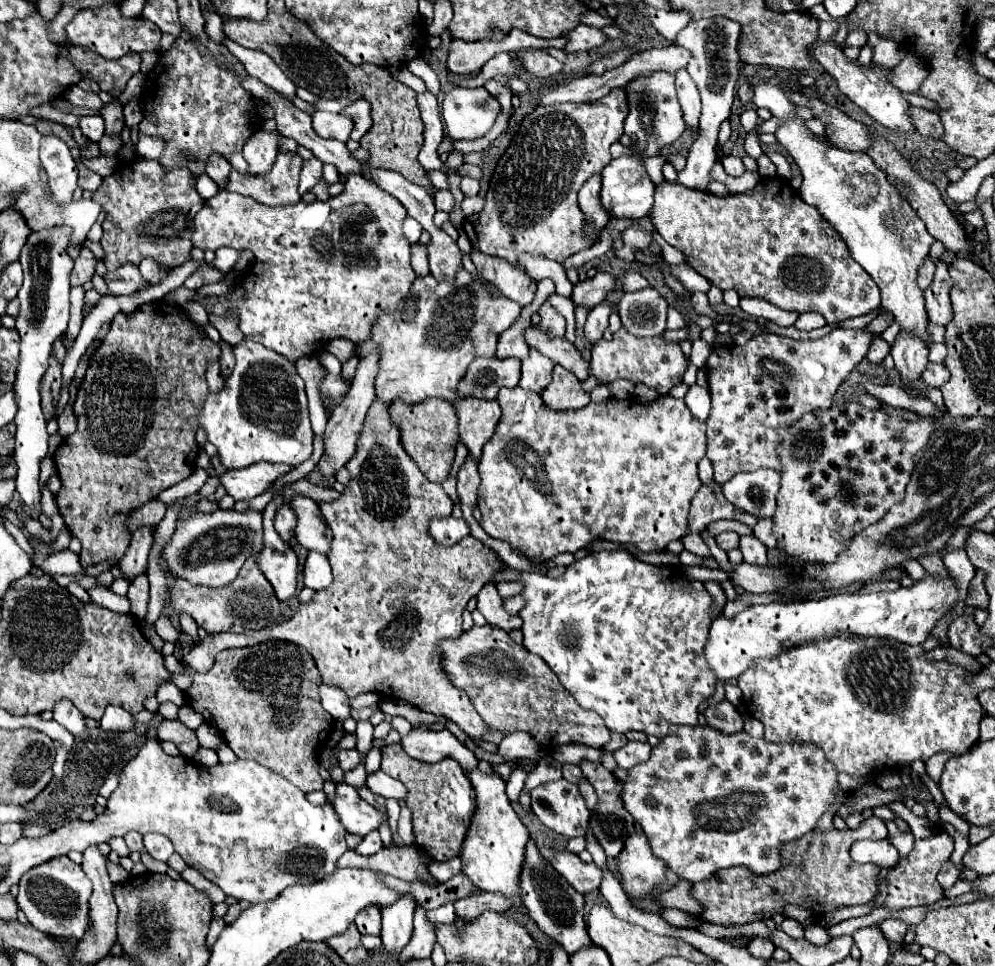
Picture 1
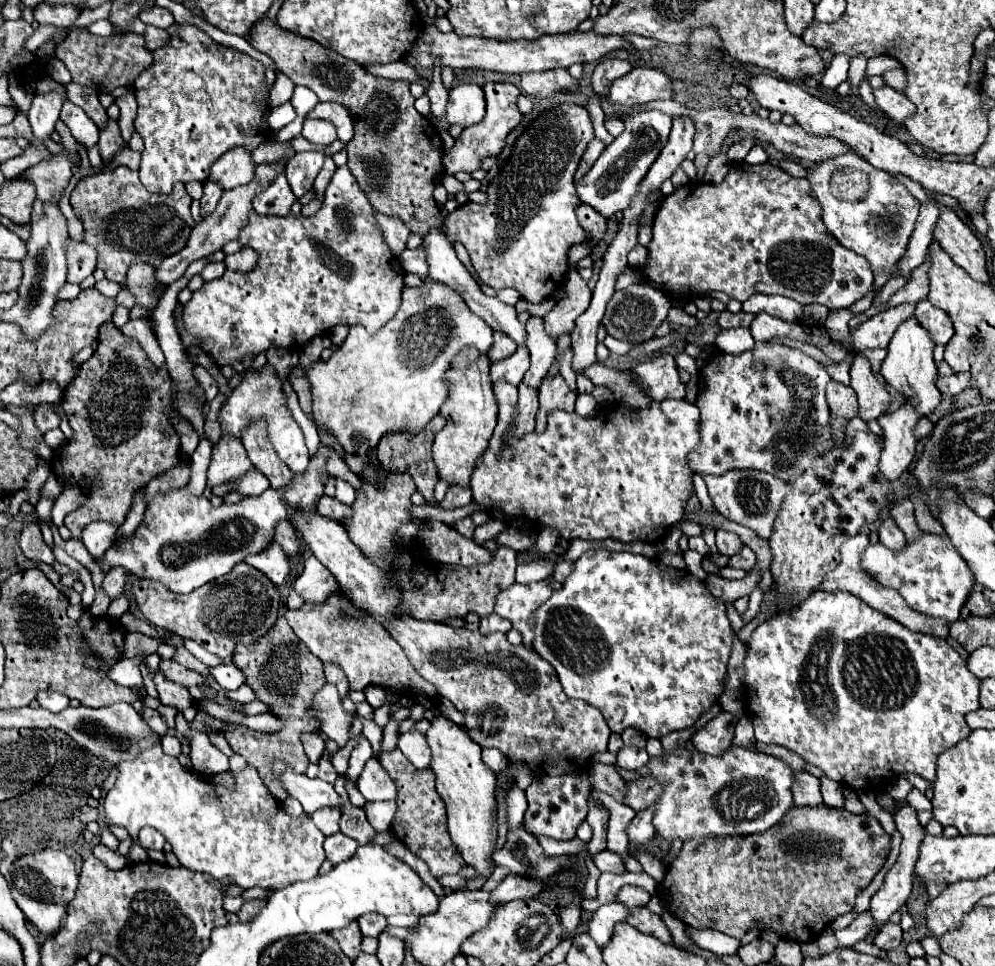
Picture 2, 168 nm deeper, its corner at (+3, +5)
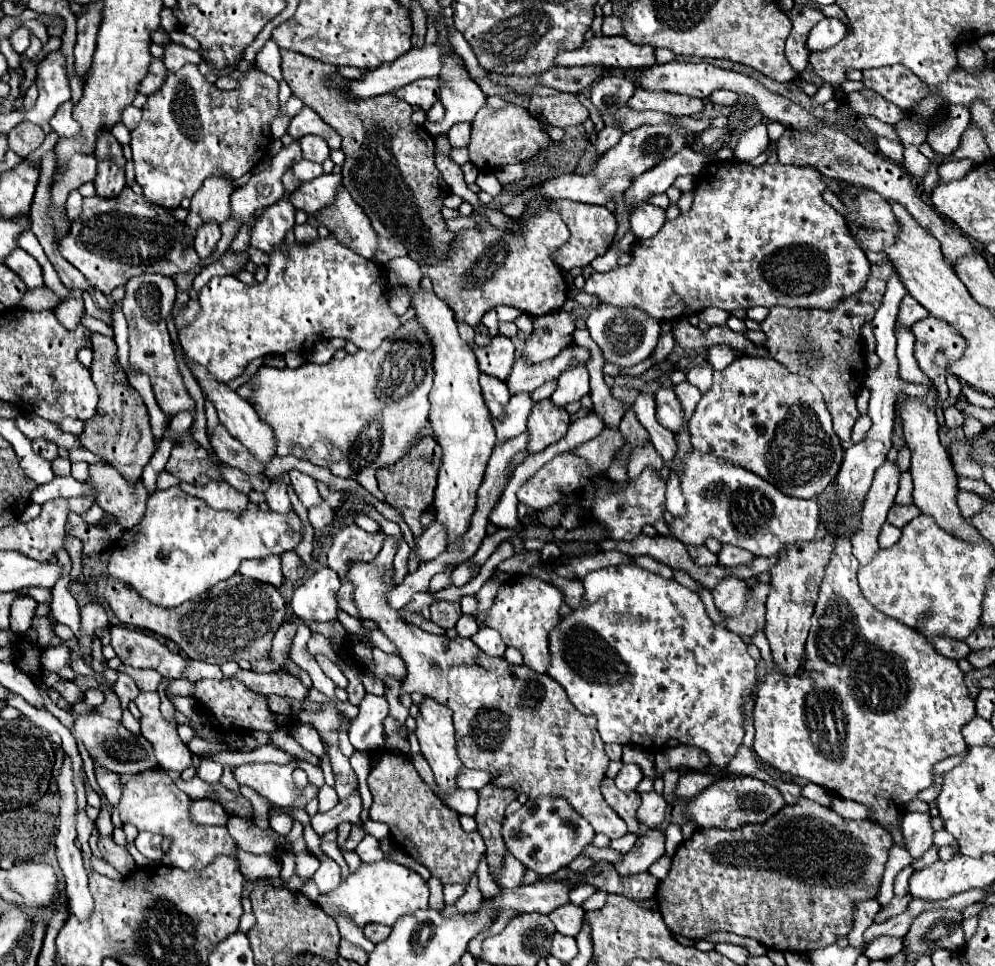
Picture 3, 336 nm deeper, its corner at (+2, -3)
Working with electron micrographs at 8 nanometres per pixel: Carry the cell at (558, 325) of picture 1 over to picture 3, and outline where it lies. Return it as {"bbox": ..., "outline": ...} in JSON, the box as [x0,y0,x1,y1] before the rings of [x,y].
{"bbox":[493,392,535,444],"outline":[[[519,392],[511,396],[509,404],[505,406],[505,414],[501,418],[493,418],[497,444],[527,430],[527,418],[533,412],[533,406],[535,404],[531,400],[531,392]]]}

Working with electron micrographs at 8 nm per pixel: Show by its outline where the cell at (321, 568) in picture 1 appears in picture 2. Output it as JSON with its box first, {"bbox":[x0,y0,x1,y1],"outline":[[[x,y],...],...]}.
{"bbox":[294,556,338,606],"outline":[[[314,556],[306,560],[304,572],[294,582],[294,590],[298,592],[298,596],[310,606],[326,602],[336,592],[336,588],[338,588],[336,578]]]}

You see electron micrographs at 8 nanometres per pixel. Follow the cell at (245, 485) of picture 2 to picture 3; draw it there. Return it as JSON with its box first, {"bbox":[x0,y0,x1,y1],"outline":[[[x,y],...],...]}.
{"bbox":[265,480,291,512],"outline":[[[275,480],[271,484],[271,488],[265,492],[265,498],[267,498],[269,508],[273,508],[277,512],[287,512],[287,508],[291,508],[291,502],[287,498],[287,488],[281,480]]]}

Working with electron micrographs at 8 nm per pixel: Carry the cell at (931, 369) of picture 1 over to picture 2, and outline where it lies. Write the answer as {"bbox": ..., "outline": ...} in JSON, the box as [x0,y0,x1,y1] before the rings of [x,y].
{"bbox":[936,374,970,396],"outline":[[[954,374],[954,376],[942,376],[936,380],[936,386],[946,396],[958,396],[966,388],[970,388],[970,374]]]}

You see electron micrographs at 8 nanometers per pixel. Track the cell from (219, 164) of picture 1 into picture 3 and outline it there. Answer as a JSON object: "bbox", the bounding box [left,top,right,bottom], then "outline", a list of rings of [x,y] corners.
{"bbox":[195,222,221,260],"outline":[[[205,222],[205,224],[201,224],[201,226],[197,228],[195,250],[197,250],[197,254],[199,254],[201,260],[207,258],[207,256],[215,250],[219,238],[221,238],[221,230],[219,230],[217,222]]]}

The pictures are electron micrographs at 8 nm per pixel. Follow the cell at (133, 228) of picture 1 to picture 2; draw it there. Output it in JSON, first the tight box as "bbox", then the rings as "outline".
{"bbox":[70,166,196,286],"outline":[[[126,166],[86,176],[72,190],[70,204],[80,212],[84,226],[82,242],[98,252],[96,268],[104,270],[108,280],[124,286],[126,270],[132,262],[146,262],[156,268],[166,256],[176,254],[188,242],[188,236],[196,224],[190,214],[192,198],[186,194],[184,184],[174,186],[168,196],[156,196],[154,206],[152,200],[154,196],[144,190],[138,172],[132,172]]]}

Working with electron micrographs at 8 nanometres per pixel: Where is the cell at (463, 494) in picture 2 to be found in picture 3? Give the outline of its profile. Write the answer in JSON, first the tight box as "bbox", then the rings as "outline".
{"bbox":[415,518,447,562],"outline":[[[435,518],[431,522],[431,526],[425,530],[425,534],[415,540],[415,544],[417,544],[417,554],[419,554],[421,562],[427,562],[427,560],[439,556],[447,548],[445,526],[441,526],[441,522],[437,522],[437,518]]]}

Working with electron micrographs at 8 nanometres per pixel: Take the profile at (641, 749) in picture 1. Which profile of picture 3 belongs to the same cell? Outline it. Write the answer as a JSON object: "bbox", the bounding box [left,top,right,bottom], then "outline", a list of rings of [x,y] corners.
{"bbox":[615,764,643,792],"outline":[[[623,764],[623,768],[619,770],[619,774],[615,778],[615,784],[617,784],[619,790],[629,792],[629,790],[635,790],[641,780],[643,780],[641,766],[637,766],[637,764]]]}

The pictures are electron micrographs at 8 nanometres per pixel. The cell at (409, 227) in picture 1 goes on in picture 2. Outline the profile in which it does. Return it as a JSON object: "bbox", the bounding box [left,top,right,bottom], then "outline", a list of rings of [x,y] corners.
{"bbox":[374,212,410,256],"outline":[[[376,212],[374,218],[376,218],[376,222],[378,222],[378,228],[380,228],[382,238],[384,238],[384,242],[388,244],[388,248],[390,248],[396,256],[400,256],[402,250],[406,248],[408,236],[410,236],[410,232],[408,232],[408,228],[404,226],[404,222],[400,222],[398,218],[388,218],[388,216],[380,214],[380,212]]]}

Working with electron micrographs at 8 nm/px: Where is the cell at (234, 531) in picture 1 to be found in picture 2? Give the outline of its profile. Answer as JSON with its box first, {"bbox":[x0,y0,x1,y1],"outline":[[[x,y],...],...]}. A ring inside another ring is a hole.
{"bbox":[94,444,330,594],"outline":[[[320,444],[316,458],[304,474],[292,478],[292,482],[280,490],[268,488],[260,496],[244,498],[238,504],[212,506],[204,496],[194,496],[184,488],[170,492],[158,492],[146,508],[142,524],[136,528],[134,538],[116,540],[102,558],[94,558],[104,574],[112,568],[122,568],[130,576],[146,578],[164,584],[172,594],[188,594],[224,574],[228,574],[248,554],[258,554],[274,542],[274,528],[280,520],[290,520],[288,510],[310,512],[316,510],[318,498],[324,494],[320,482],[320,470],[326,468],[326,456],[330,446]],[[242,520],[252,526],[252,534],[242,534]]]}

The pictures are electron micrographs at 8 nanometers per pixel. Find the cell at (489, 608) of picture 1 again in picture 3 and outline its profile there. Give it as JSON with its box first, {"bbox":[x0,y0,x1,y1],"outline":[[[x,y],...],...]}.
{"bbox":[471,626,505,656],"outline":[[[485,626],[485,628],[479,628],[479,632],[475,636],[471,636],[471,640],[489,656],[503,656],[505,652],[505,642],[501,642],[501,636],[497,634],[497,630]]]}

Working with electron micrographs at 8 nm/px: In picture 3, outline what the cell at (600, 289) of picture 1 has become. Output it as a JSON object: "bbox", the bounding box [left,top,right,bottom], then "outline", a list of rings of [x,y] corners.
{"bbox":[523,310,575,362],"outline":[[[555,310],[533,320],[535,320],[533,340],[529,338],[523,350],[523,356],[529,358],[529,362],[543,362],[547,358],[555,358],[561,350],[565,350],[573,342],[575,332],[573,312]]]}

